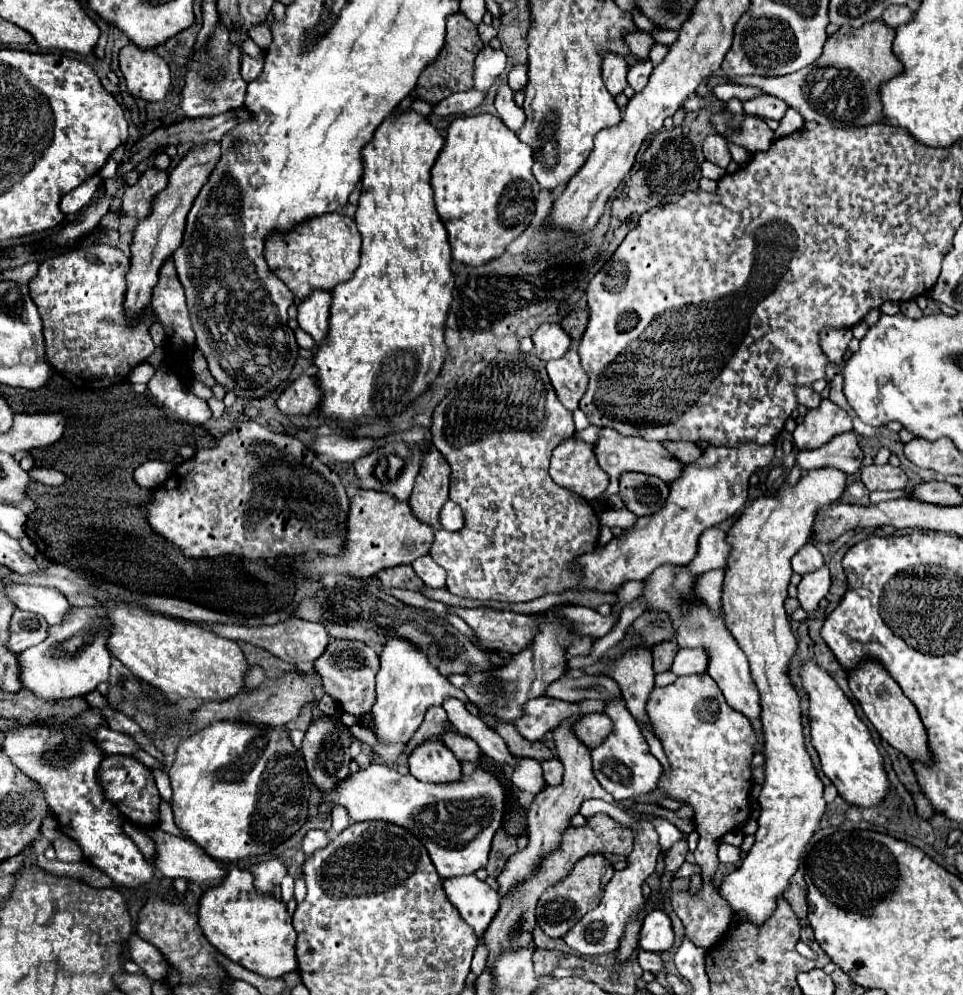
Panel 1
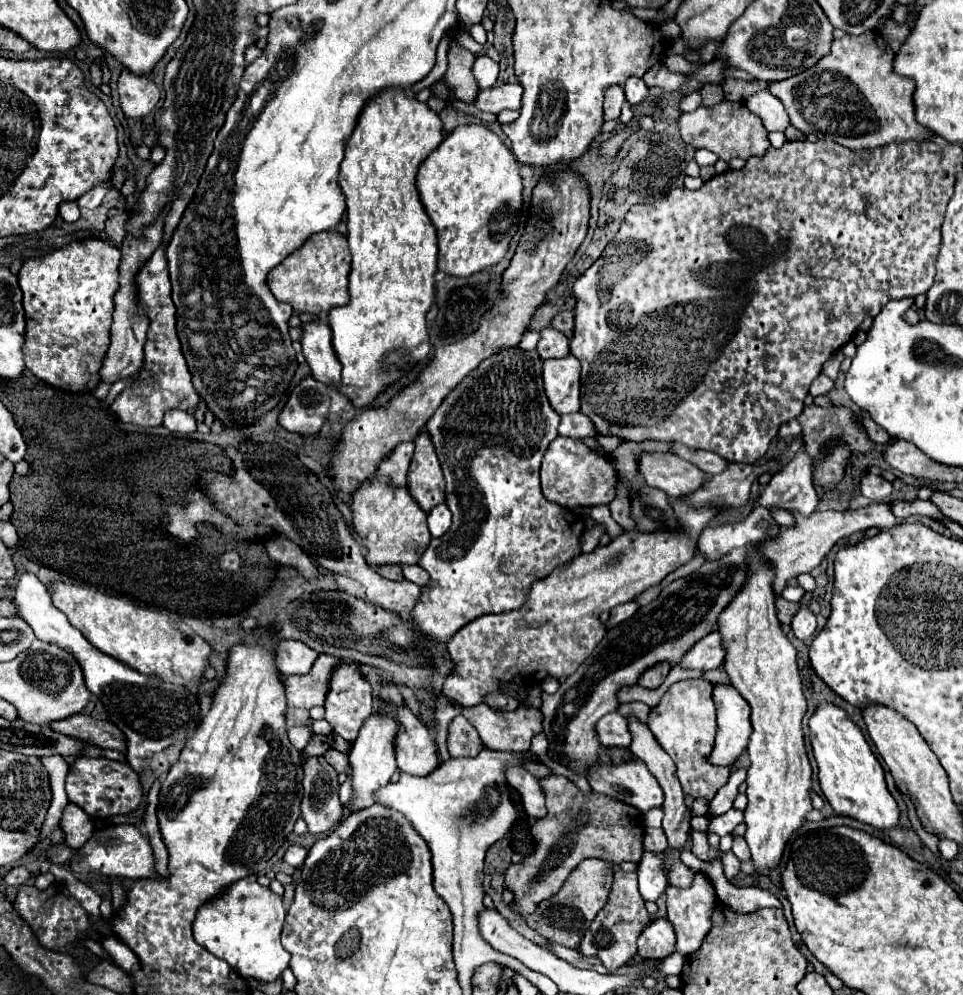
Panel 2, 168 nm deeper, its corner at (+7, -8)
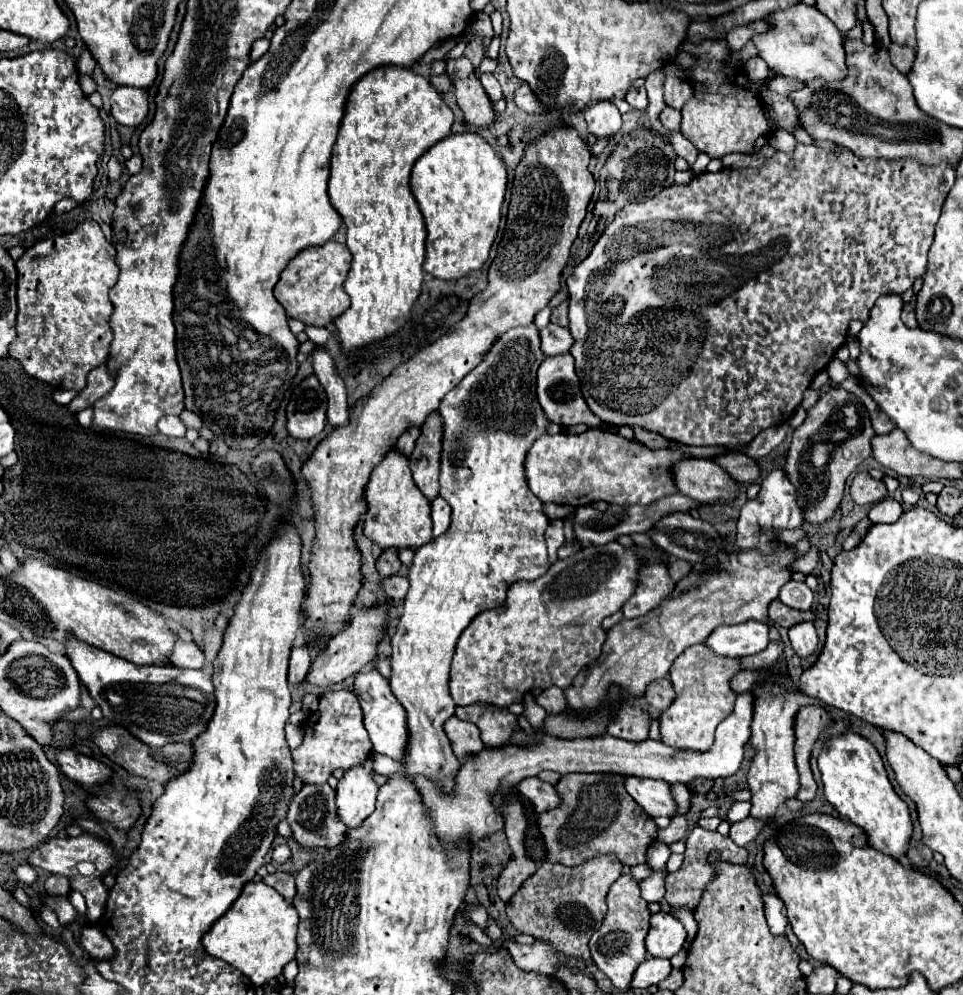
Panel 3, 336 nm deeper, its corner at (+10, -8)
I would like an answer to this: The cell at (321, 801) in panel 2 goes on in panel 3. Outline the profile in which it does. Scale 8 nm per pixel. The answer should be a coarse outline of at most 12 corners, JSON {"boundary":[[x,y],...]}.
{"boundary":[[329,784],[293,796],[287,820],[305,848],[333,848],[347,826]]}

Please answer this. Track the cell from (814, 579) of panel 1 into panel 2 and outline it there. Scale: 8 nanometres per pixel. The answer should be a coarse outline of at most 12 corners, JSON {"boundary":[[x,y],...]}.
{"boundary":[[812,594],[800,602],[792,620],[792,632],[808,642],[816,634],[816,616],[808,610]]}

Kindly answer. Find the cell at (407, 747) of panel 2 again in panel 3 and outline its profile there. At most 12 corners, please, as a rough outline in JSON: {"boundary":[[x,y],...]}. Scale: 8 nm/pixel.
{"boundary":[[377,670],[361,672],[363,722],[373,750],[403,760],[407,712]]}

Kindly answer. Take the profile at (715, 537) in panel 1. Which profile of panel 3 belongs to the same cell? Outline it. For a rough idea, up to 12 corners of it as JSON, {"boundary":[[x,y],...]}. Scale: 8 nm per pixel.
{"boundary":[[803,528],[781,530],[777,538],[793,546],[801,536],[805,536]]}

